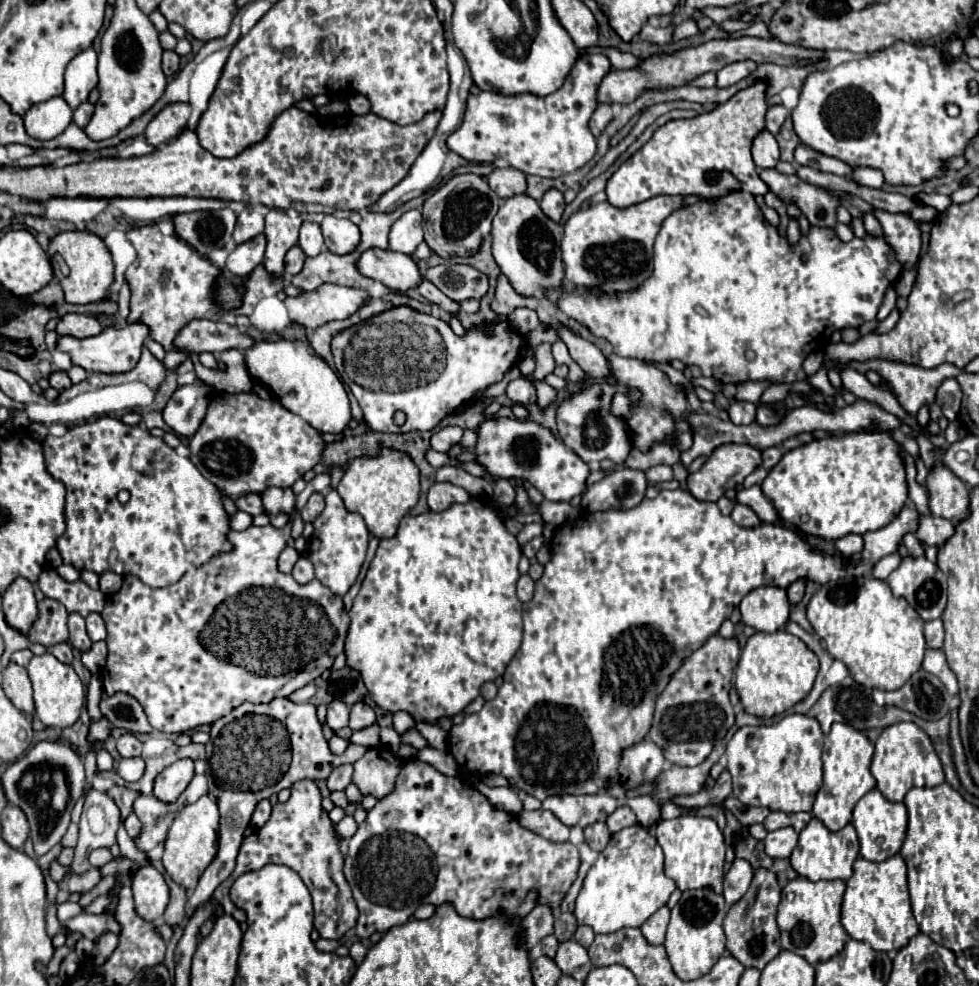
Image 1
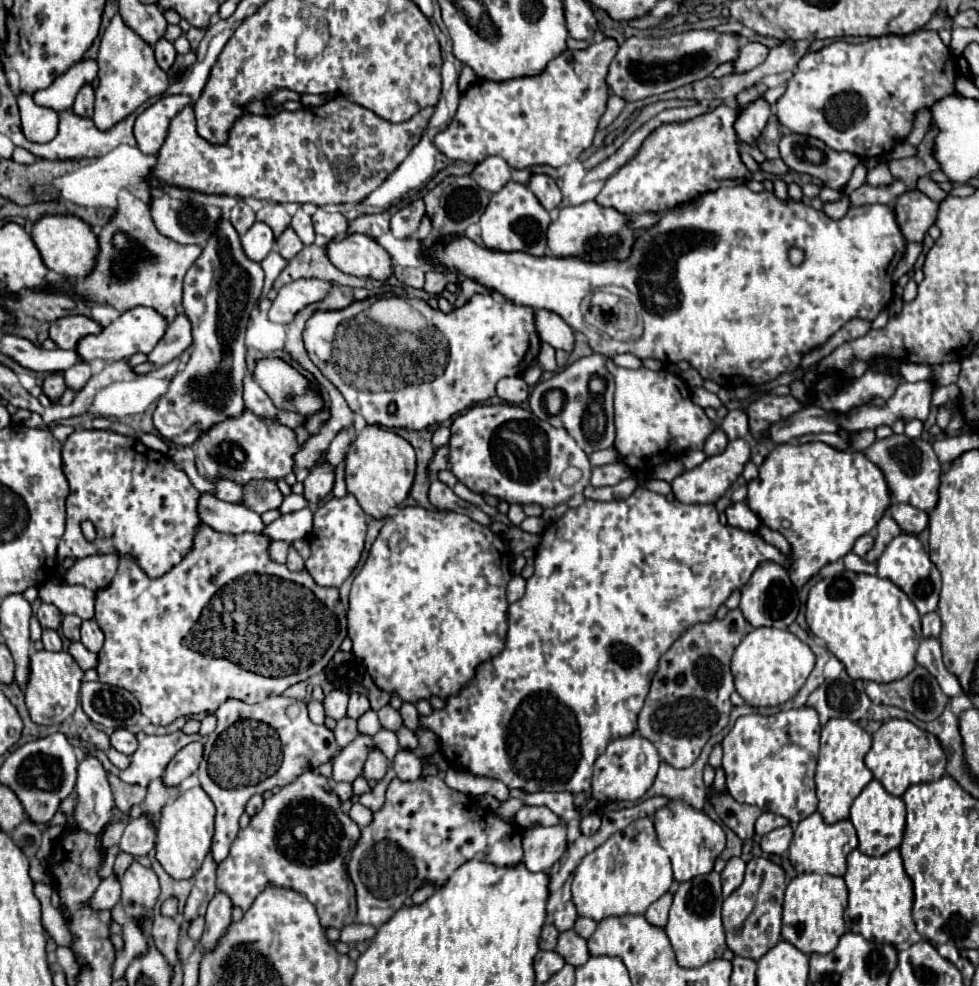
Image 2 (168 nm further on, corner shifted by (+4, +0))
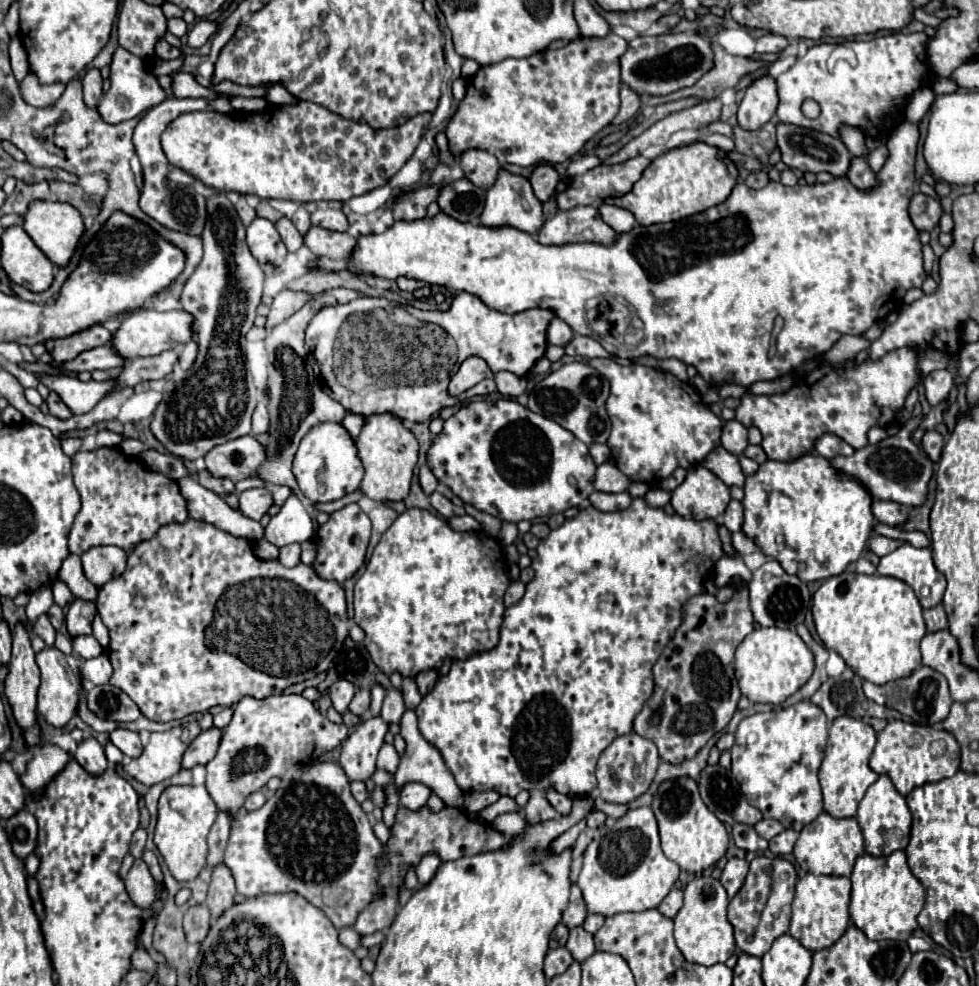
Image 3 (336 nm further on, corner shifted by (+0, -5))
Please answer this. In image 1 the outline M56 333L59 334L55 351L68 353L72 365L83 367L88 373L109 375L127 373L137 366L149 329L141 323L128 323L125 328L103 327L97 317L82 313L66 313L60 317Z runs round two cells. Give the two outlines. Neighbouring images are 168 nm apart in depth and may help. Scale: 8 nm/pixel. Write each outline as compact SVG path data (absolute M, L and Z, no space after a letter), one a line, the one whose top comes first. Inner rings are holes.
M66 313L58 320L55 331L59 336L87 338L99 335L104 329L97 317L82 313Z
M128 323L125 328L116 329L113 326L104 327L99 335L78 338L59 336L55 351L68 353L72 365L83 367L88 373L106 373L109 375L127 373L137 366L141 349L145 339L149 336L149 329L141 323Z

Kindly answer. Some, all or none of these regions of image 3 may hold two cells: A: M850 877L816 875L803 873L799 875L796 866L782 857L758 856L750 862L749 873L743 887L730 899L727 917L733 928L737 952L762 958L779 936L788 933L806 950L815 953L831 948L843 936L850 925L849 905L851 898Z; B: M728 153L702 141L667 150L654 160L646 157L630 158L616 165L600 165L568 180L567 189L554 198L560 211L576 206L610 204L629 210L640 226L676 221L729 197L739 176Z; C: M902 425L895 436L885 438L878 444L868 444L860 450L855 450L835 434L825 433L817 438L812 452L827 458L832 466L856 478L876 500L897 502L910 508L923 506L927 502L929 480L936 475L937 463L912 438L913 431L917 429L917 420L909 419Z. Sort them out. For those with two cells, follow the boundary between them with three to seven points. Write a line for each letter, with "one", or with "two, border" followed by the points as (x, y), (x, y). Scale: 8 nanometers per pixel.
A: two, border (799, 875), (794, 885), (794, 894), (791, 900), (788, 932)
B: two, border (651, 161), (625, 193), (605, 197), (602, 202)
C: two, border (855, 450), (851, 455), (836, 456), (829, 460)

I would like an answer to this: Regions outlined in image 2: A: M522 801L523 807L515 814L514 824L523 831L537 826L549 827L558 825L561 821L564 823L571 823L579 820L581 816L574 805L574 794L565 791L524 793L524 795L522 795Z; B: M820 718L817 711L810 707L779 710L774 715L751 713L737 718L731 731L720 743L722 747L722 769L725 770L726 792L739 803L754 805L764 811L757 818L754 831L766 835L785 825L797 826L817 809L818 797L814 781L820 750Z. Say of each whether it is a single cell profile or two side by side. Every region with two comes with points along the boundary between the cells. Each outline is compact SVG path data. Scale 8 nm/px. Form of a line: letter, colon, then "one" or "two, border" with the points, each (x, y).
A: two, border (523, 804), (547, 806), (561, 820)
B: two, border (764, 812), (780, 814), (790, 823)

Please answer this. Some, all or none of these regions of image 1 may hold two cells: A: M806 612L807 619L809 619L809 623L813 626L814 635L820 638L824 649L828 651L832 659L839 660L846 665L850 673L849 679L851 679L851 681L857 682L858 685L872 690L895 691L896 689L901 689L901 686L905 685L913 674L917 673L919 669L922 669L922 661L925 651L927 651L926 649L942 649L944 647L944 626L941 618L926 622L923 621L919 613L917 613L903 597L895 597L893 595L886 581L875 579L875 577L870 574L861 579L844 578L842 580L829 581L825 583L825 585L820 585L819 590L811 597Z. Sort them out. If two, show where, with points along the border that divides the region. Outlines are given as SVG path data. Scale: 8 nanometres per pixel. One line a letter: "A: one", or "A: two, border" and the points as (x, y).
A: two, border (925, 622), (923, 625), (923, 635), (928, 648)

